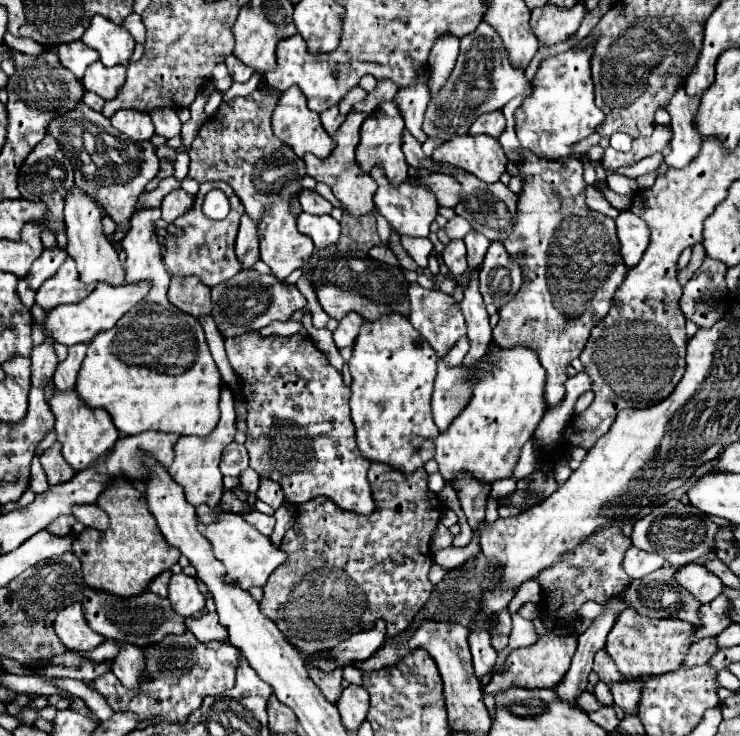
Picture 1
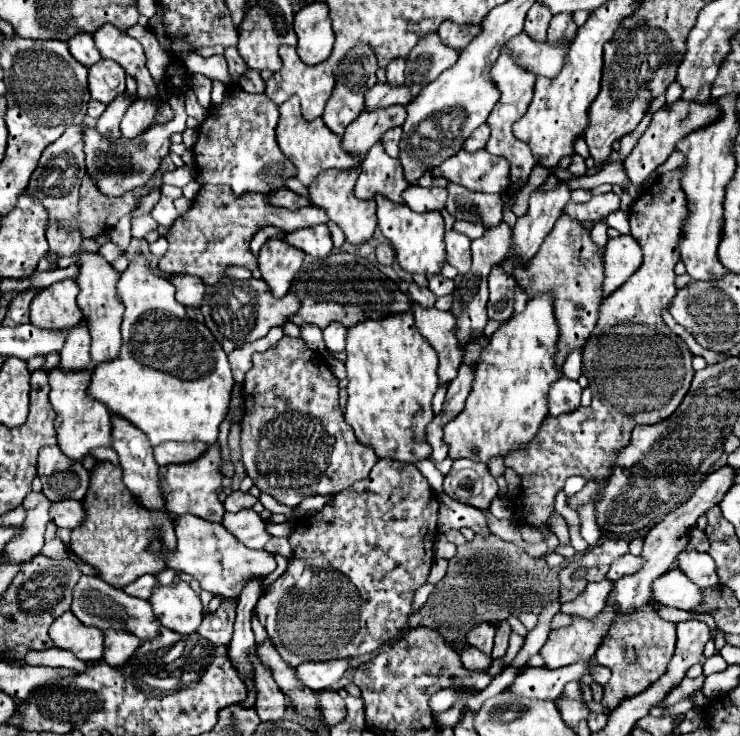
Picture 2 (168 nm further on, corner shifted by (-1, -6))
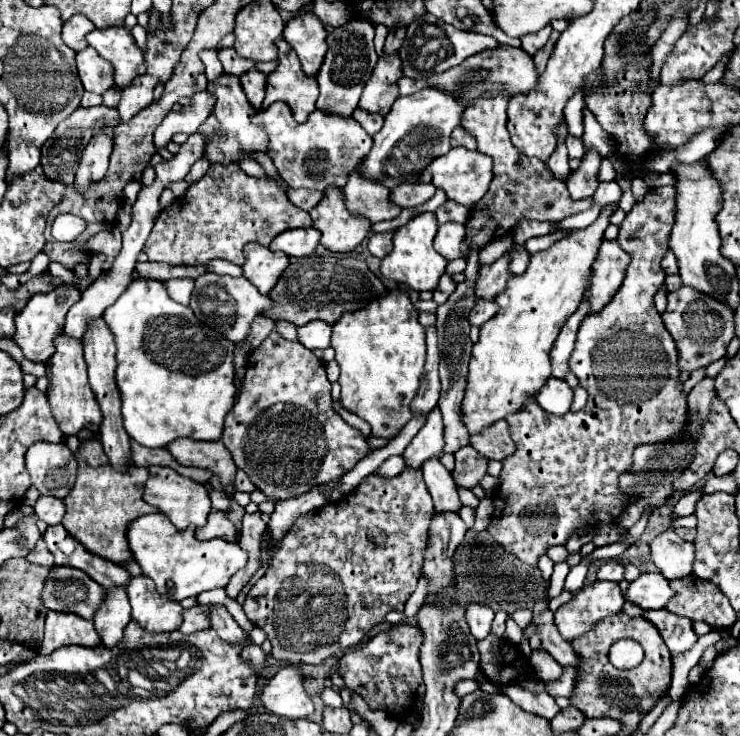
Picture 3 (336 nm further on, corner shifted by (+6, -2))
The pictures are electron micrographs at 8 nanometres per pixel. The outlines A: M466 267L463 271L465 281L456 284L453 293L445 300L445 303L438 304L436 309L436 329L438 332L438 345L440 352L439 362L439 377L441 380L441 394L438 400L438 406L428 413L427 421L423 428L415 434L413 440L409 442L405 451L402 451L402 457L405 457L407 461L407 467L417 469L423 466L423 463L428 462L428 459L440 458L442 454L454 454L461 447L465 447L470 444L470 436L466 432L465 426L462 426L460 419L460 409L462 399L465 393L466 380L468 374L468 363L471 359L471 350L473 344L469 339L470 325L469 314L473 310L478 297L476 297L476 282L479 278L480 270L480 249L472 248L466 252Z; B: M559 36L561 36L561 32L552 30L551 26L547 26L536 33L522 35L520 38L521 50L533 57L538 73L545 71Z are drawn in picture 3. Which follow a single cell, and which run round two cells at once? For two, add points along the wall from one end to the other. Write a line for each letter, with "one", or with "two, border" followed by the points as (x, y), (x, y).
A: two, border (438, 406), (444, 424), (444, 453)
B: two, border (552, 30), (544, 45), (531, 55)

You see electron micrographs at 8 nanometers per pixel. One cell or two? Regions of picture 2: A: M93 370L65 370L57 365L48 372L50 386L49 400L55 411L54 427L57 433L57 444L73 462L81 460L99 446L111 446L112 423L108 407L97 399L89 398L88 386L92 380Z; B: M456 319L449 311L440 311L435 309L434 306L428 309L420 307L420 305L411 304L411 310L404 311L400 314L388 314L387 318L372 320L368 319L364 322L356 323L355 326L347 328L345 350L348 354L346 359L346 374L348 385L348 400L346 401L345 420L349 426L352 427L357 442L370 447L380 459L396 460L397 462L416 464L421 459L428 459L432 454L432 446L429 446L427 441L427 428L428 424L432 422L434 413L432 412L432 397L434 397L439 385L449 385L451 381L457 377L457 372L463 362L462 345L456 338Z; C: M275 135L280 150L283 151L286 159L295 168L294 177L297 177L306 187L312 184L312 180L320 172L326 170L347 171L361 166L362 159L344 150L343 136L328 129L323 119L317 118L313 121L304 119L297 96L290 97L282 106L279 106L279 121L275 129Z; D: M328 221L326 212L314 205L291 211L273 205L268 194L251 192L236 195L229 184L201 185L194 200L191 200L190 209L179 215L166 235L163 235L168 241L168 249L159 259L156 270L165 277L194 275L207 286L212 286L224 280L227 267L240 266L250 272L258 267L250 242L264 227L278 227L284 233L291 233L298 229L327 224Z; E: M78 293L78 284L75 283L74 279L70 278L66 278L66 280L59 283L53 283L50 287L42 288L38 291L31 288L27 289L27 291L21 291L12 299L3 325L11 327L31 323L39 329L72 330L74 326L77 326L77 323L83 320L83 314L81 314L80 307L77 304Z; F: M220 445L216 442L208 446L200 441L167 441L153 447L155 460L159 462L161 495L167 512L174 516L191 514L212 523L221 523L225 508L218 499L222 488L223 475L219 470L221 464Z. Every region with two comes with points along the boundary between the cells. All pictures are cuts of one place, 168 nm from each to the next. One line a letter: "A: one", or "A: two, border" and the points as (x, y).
A: one
B: two, border (411, 310), (416, 329), (426, 339), (437, 356), (438, 365), (436, 373), (439, 384)
C: one
D: one
E: two, border (36, 291), (29, 304), (29, 322)
F: two, border (208, 446), (197, 459), (189, 463), (173, 461), (159, 466)

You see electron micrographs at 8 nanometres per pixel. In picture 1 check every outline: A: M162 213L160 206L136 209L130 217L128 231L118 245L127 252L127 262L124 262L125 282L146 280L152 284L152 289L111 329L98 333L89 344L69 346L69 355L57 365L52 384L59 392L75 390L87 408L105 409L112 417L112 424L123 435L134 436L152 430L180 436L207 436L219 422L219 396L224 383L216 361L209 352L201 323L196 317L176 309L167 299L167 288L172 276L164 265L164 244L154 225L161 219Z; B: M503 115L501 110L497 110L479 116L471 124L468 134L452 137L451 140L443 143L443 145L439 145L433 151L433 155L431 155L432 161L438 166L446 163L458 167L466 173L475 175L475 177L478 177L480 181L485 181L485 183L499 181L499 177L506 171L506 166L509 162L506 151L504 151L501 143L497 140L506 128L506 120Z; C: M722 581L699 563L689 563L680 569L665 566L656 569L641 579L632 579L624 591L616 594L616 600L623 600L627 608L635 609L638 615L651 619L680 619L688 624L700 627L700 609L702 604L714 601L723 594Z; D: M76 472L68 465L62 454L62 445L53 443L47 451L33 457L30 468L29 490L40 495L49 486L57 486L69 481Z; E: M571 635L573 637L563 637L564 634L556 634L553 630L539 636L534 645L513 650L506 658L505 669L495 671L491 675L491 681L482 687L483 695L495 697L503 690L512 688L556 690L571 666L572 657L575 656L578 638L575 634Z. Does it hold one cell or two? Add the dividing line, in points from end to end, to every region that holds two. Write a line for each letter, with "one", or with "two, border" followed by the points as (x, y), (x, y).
A: two, border (88, 344), (73, 385), (74, 389)
B: two, border (468, 134), (484, 133), (496, 139)
C: two, border (678, 569), (674, 575), (675, 581), (702, 603)
D: two, border (40, 456), (38, 458), (49, 485)
E: one

